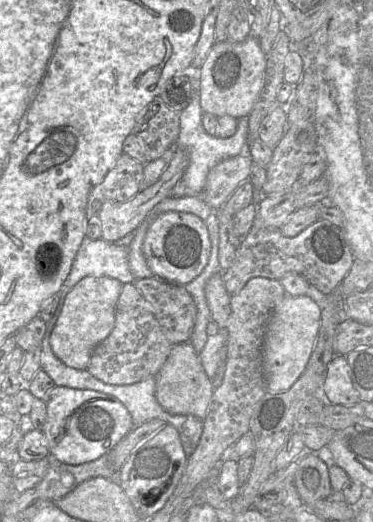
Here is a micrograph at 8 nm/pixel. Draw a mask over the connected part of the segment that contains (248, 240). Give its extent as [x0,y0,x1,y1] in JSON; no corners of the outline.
[222,214,354,296]

